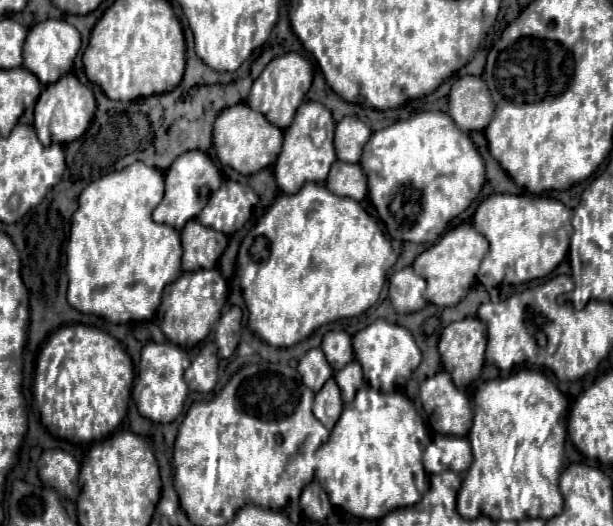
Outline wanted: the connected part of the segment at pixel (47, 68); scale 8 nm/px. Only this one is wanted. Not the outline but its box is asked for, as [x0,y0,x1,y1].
[22,18,80,84]

